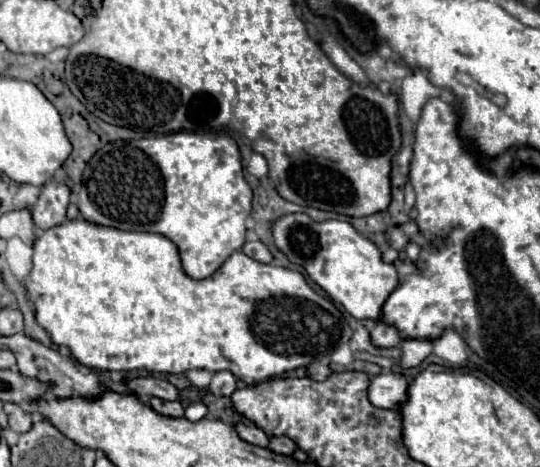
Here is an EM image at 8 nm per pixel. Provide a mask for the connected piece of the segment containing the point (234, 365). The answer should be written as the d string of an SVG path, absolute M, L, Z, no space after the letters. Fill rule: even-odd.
M81 219L67 221L63 225L57 225L53 229L43 231L35 245L33 255L33 271L25 283L29 297L37 303L37 323L47 329L57 345L67 345L73 353L73 359L85 367L99 369L99 371L135 371L143 369L149 373L173 373L181 375L189 369L207 369L207 371L231 371L237 379L241 379L247 385L255 385L267 379L281 377L289 371L295 371L299 367L309 367L311 363L317 363L317 357L323 353L329 353L331 349L345 345L351 339L351 327L345 323L343 313L323 295L315 293L305 277L299 271L279 267L279 265L263 265L251 257L247 257L243 251L235 251L215 273L215 277L207 277L205 281L191 279L183 267L179 249L173 241L169 241L163 235L157 233L143 233L143 231L119 231L113 227L101 227L93 225Z

